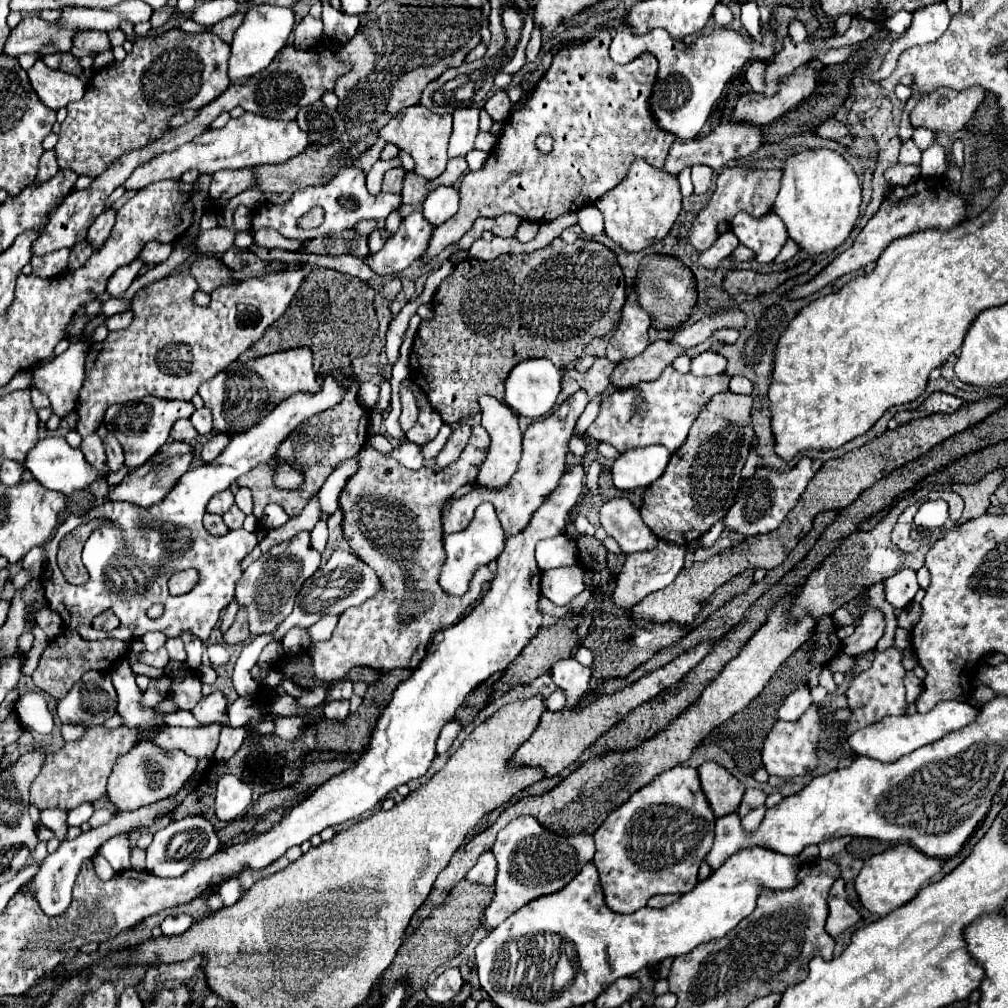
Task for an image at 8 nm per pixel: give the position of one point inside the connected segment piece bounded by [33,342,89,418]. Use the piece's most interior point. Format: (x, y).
(61, 379)

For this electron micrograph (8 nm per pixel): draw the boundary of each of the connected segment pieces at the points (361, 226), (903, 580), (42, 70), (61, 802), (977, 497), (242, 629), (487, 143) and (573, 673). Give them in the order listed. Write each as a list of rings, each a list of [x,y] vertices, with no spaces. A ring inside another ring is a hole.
[[[363,220],[363,222],[359,222],[359,224],[355,224],[353,226],[353,230],[357,232],[357,234],[363,234],[363,236],[369,236],[373,230],[379,230],[379,228],[383,228],[383,220]]]
[[[905,568],[905,570],[897,572],[895,576],[887,578],[883,582],[883,586],[885,586],[885,600],[897,610],[903,610],[905,606],[909,606],[913,596],[919,590],[915,570],[909,570],[909,568]]]
[[[37,60],[29,70],[29,80],[33,90],[37,92],[39,100],[53,110],[59,110],[63,106],[67,106],[69,102],[81,100],[83,92],[85,92],[85,82],[81,82],[81,78],[61,72],[61,70],[51,70],[45,66],[43,60]]]
[[[95,726],[89,728],[79,740],[65,742],[61,750],[49,752],[45,768],[37,774],[37,778],[31,782],[31,802],[39,808],[61,808],[61,810],[73,810],[83,802],[95,802],[105,794],[107,778],[111,774],[111,768],[115,764],[115,758],[129,752],[131,746],[135,746],[141,740],[139,728],[105,728]]]
[[[995,470],[991,474],[987,474],[981,482],[977,484],[971,484],[971,486],[965,486],[965,484],[953,484],[951,490],[957,492],[963,502],[965,502],[965,510],[963,510],[963,516],[961,516],[961,522],[967,522],[967,520],[973,520],[981,514],[987,512],[989,508],[989,498],[991,494],[999,488],[999,484],[1005,480],[1005,470]]]
[[[241,610],[237,612],[237,618],[233,622],[233,626],[223,634],[223,640],[227,644],[239,644],[245,642],[249,638],[249,630],[247,630],[247,612]]]
[[[479,132],[475,139],[475,149],[479,149],[485,152],[490,152],[493,143],[497,140],[490,132]]]
[[[575,658],[559,660],[553,670],[551,678],[557,688],[565,692],[565,708],[573,710],[583,694],[589,690],[589,680],[591,680],[591,668],[579,664]]]

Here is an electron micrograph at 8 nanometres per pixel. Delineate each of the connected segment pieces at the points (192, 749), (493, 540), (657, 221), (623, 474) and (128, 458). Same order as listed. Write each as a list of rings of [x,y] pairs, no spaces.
[[[165,726],[151,740],[165,750],[183,750],[197,760],[213,758],[221,726]]]
[[[481,504],[475,512],[473,522],[469,524],[469,528],[465,528],[459,534],[449,534],[443,538],[443,548],[445,548],[445,564],[439,576],[439,584],[443,588],[443,592],[449,592],[451,596],[461,596],[461,592],[465,592],[473,580],[473,574],[477,572],[477,568],[487,566],[491,560],[495,560],[501,552],[503,552],[503,530],[501,524],[497,520],[497,514],[493,510],[491,504]]]
[[[635,160],[627,178],[617,188],[601,196],[595,206],[603,212],[605,234],[625,252],[639,252],[643,248],[649,248],[657,240],[663,240],[673,228],[681,212],[679,182],[677,176],[651,168],[649,164],[645,164],[645,160]]]
[[[651,444],[649,448],[631,448],[615,460],[611,468],[613,484],[619,490],[647,488],[653,480],[663,476],[669,458],[671,452],[659,444]]]
[[[143,398],[139,402],[127,402],[127,404],[115,404],[105,412],[105,428],[113,432],[113,436],[123,446],[125,454],[125,466],[129,470],[135,470],[143,466],[167,440],[169,430],[175,420],[189,418],[193,414],[193,404],[189,402],[171,402],[171,400],[159,400],[159,398]]]

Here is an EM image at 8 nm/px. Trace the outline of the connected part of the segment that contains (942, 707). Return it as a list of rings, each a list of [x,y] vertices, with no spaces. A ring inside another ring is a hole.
[[[941,702],[927,714],[917,712],[913,716],[905,716],[905,714],[903,716],[887,716],[887,720],[881,720],[877,724],[861,728],[849,738],[849,746],[859,756],[869,756],[879,762],[895,762],[901,756],[905,756],[925,744],[941,740],[945,734],[949,734],[953,730],[973,724],[977,720],[977,714],[979,714],[979,708],[969,702]]]

